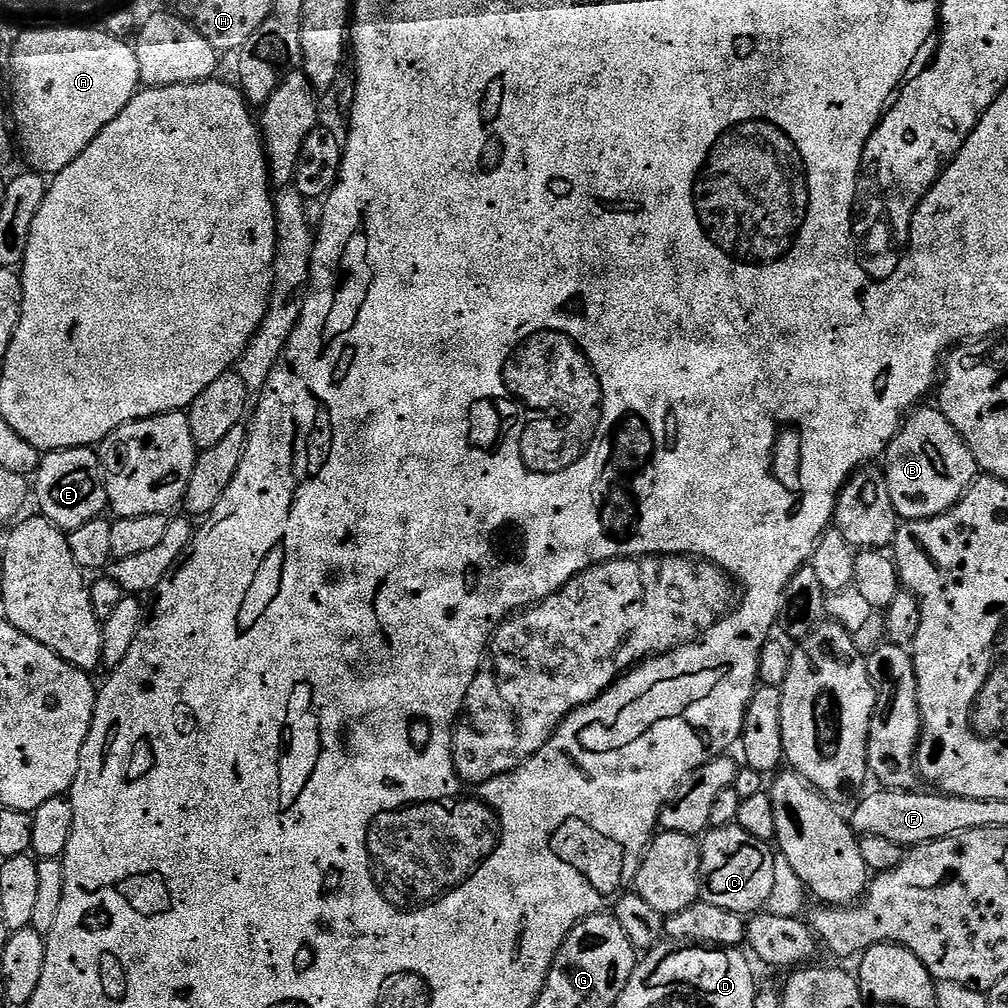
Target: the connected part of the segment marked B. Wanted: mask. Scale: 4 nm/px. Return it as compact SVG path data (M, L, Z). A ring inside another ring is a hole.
M939 407L915 409L901 424L896 436L888 443L888 451L882 460L882 471L886 478L886 486L890 486L890 502L894 502L894 510L901 521L925 520L934 518L956 505L968 487L978 478L976 459L968 443L961 438L958 430L940 413Z

